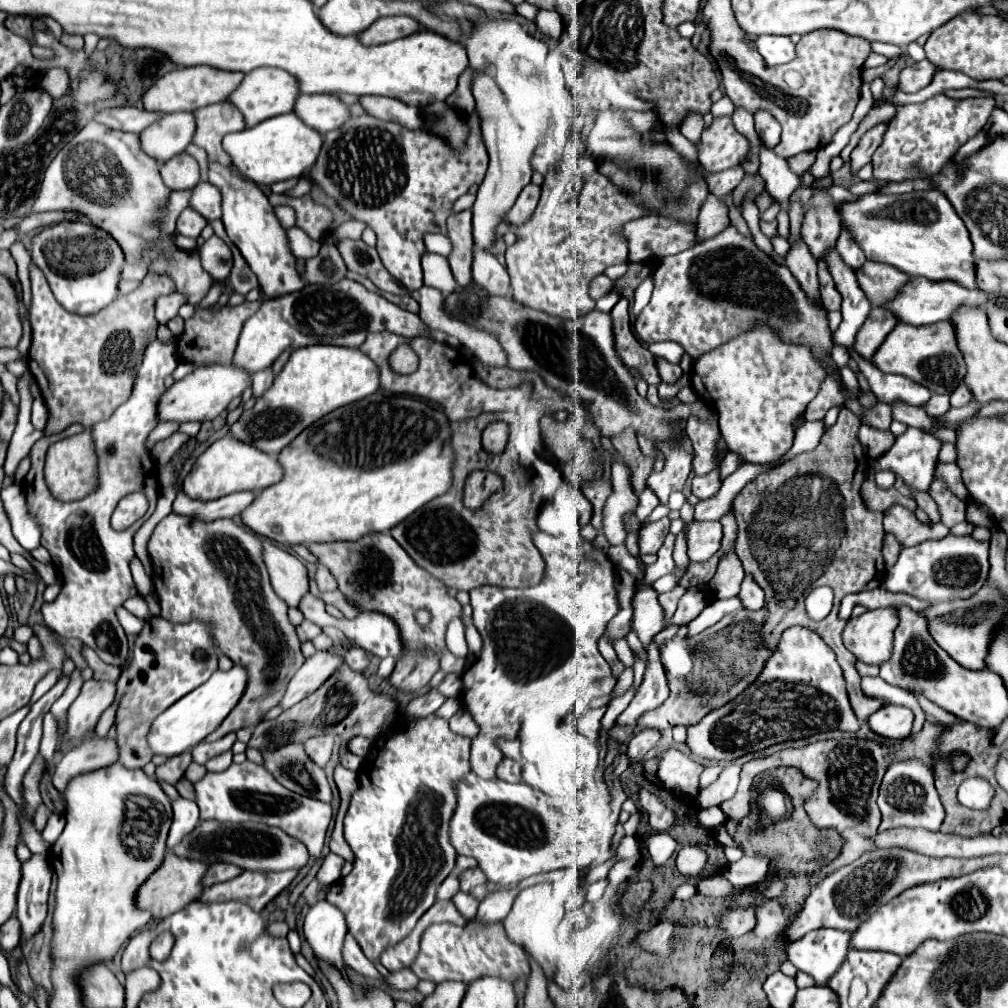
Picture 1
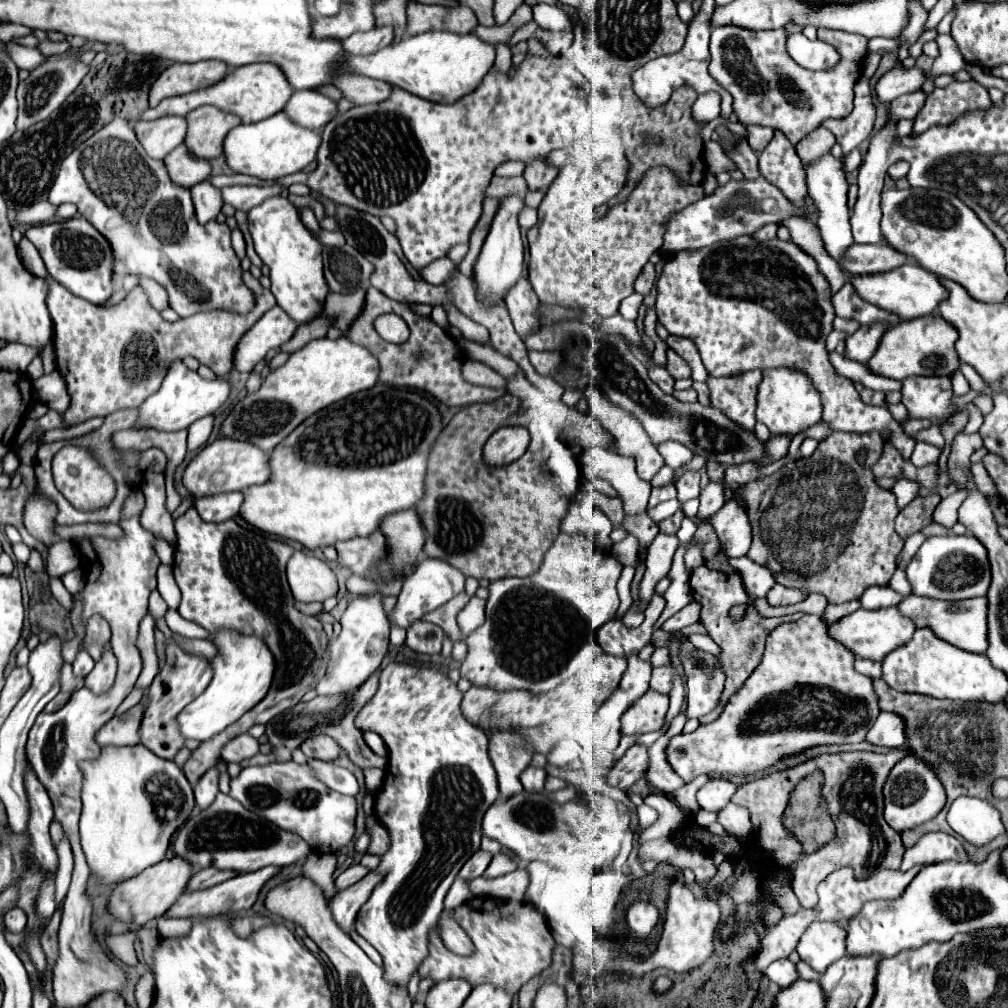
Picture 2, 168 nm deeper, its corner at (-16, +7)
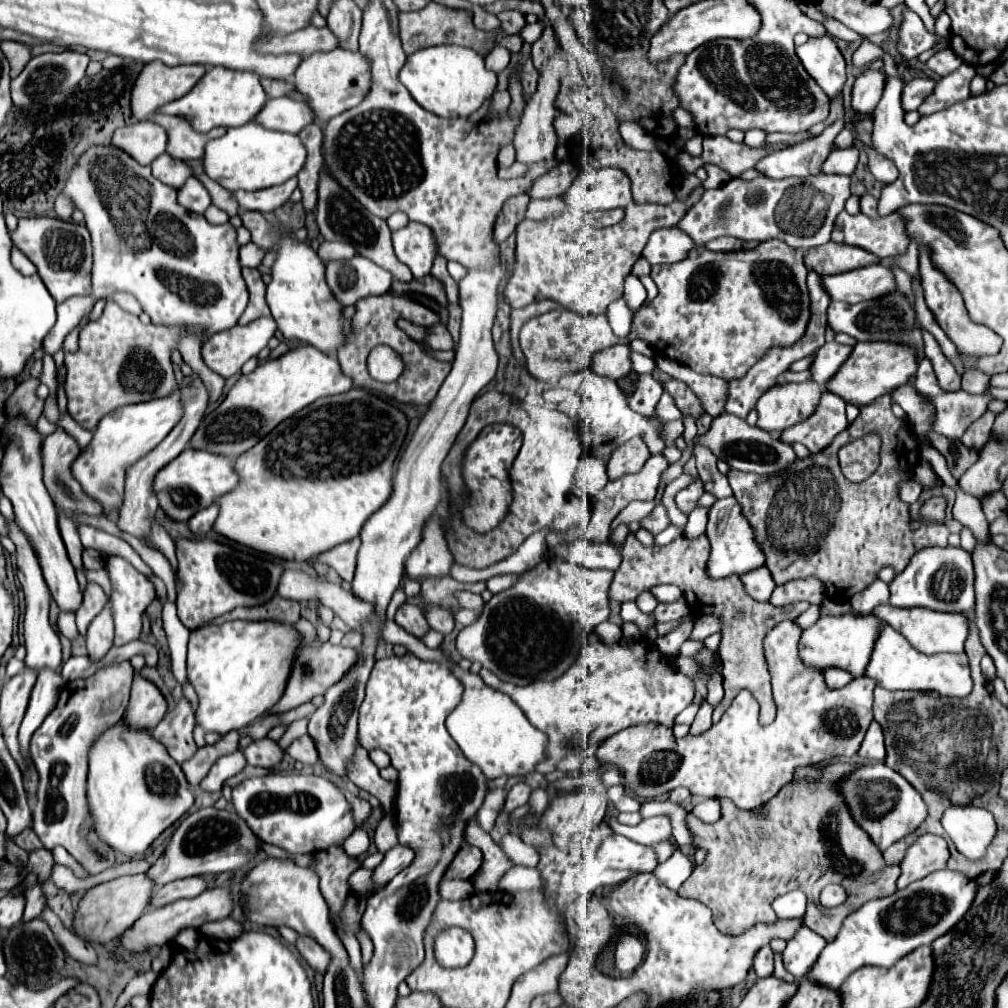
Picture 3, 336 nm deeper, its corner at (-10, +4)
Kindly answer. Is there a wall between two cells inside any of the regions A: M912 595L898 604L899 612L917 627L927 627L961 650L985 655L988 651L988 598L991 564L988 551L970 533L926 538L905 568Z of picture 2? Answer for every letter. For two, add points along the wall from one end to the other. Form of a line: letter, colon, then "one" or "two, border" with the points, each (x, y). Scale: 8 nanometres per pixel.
A: two, border (912, 593), (950, 601), (981, 595), (986, 596)

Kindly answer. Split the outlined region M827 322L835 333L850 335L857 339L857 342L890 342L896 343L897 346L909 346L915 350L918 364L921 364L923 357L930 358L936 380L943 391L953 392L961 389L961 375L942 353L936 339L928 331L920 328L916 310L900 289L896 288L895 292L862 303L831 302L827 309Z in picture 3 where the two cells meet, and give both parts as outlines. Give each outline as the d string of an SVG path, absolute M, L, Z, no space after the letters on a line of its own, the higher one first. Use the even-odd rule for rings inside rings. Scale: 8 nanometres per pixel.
M900 289L862 303L831 302L827 309L827 322L835 333L850 335L857 342L890 342L897 346L909 346L915 350L918 364L925 357L923 333L917 322L916 310Z
M921 328L923 333L924 352L927 358L932 362L936 380L943 391L959 391L961 389L961 375L957 373L954 364L945 357L936 339Z

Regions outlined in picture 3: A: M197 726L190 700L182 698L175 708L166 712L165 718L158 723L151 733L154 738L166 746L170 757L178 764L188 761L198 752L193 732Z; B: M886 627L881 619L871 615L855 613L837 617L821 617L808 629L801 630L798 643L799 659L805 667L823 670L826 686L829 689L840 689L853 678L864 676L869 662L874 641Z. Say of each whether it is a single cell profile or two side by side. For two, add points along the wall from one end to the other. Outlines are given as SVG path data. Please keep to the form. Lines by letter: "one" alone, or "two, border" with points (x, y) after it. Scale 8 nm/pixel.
A: one
B: two, border (822, 669), (830, 666), (841, 668), (853, 677)

